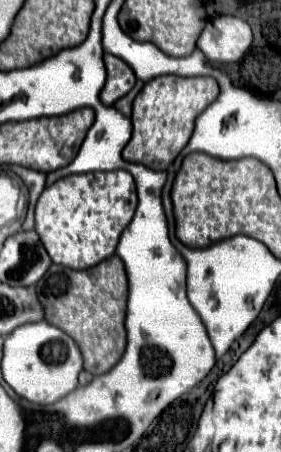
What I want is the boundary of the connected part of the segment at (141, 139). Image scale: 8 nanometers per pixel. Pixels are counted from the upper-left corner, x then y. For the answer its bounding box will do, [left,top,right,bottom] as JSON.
[123,76,219,170]

